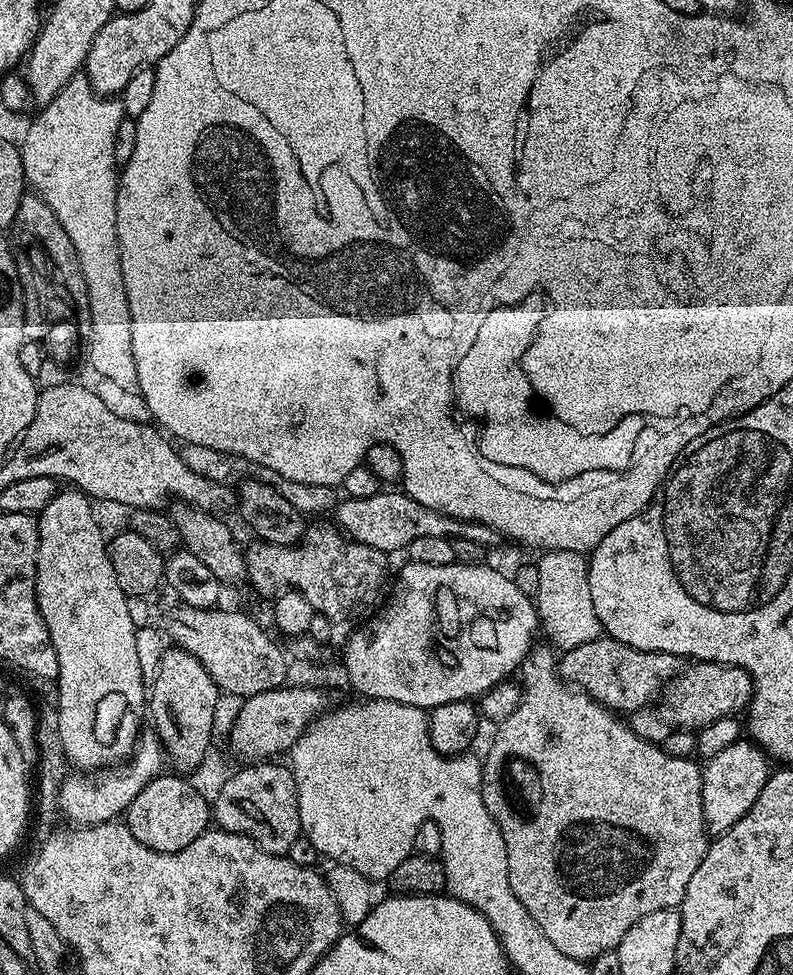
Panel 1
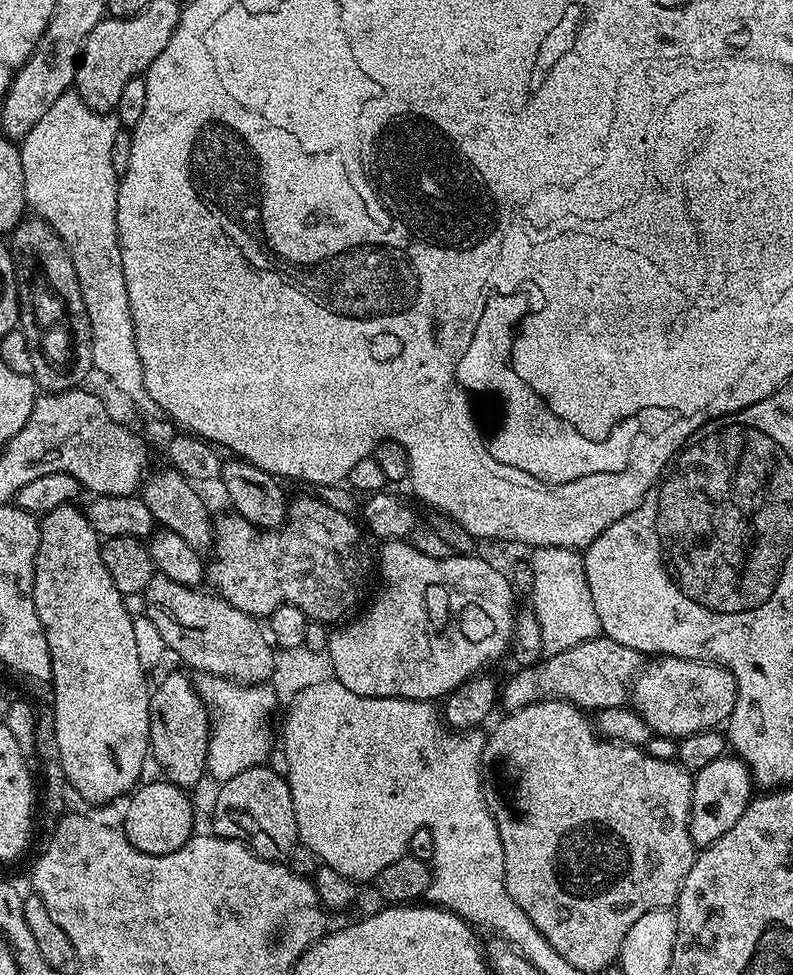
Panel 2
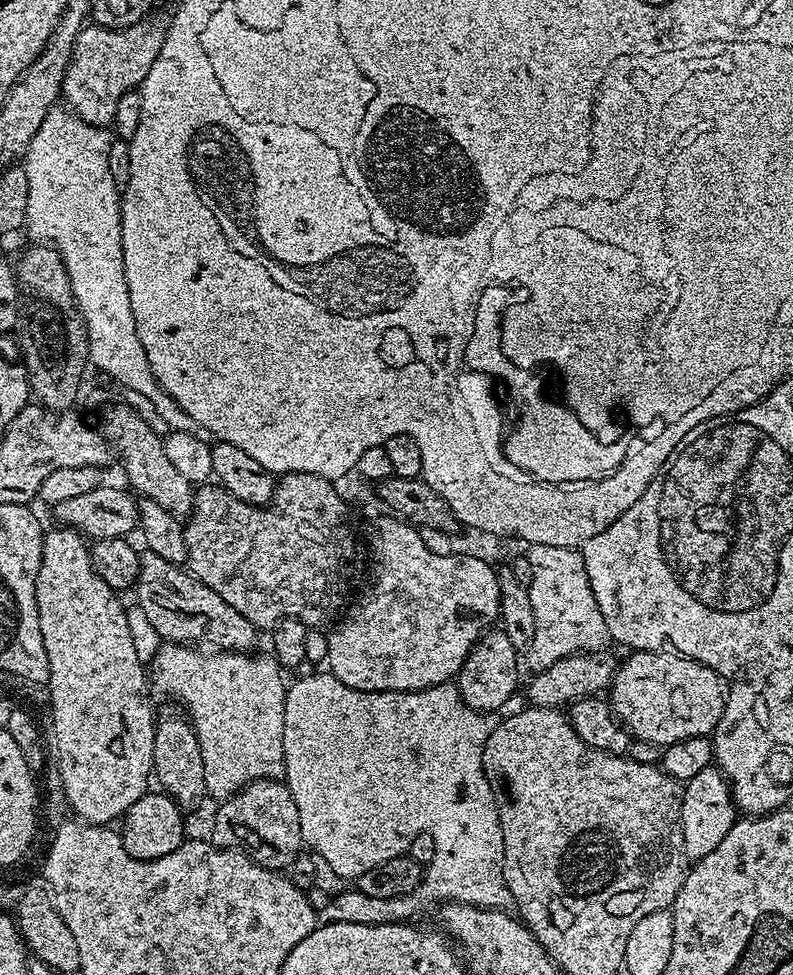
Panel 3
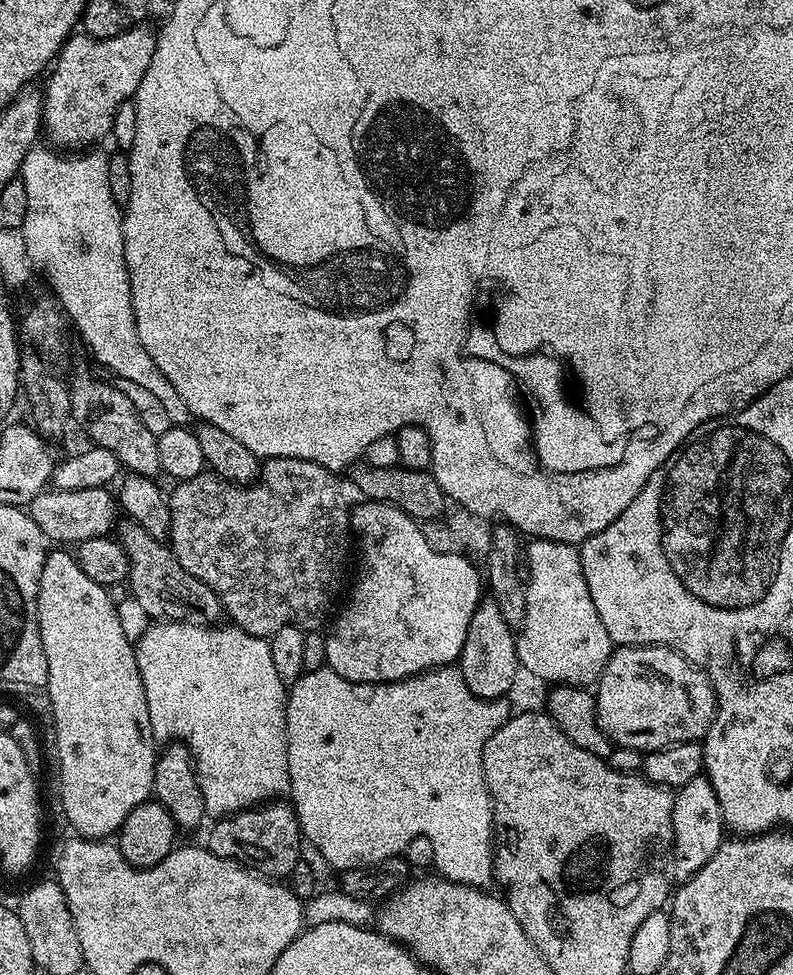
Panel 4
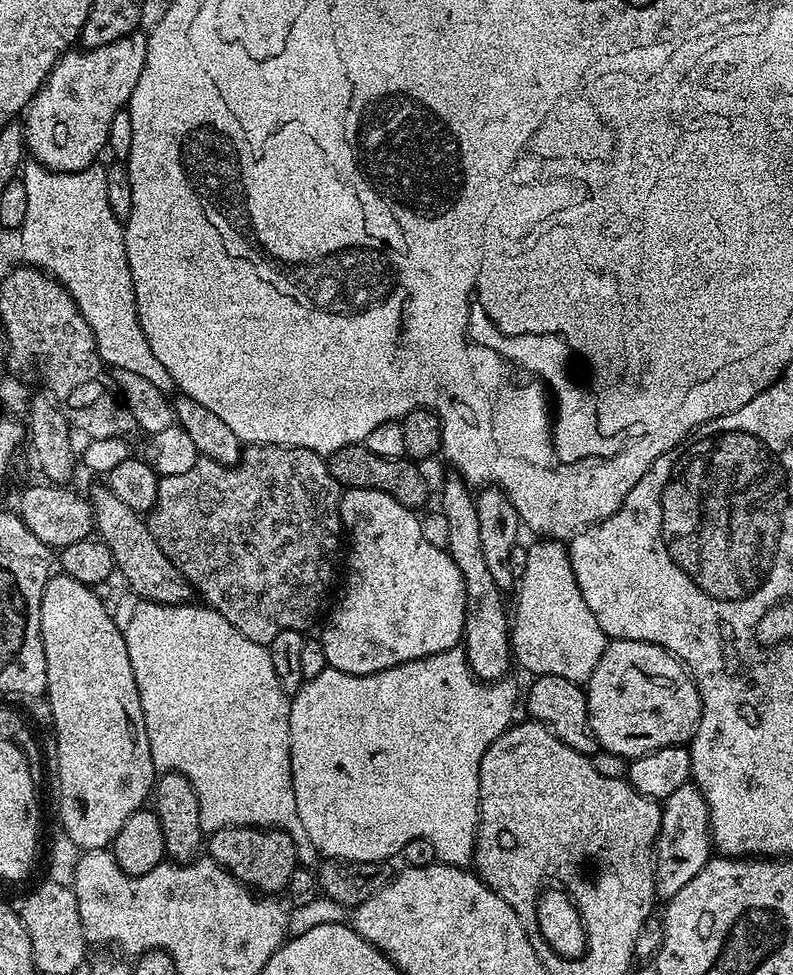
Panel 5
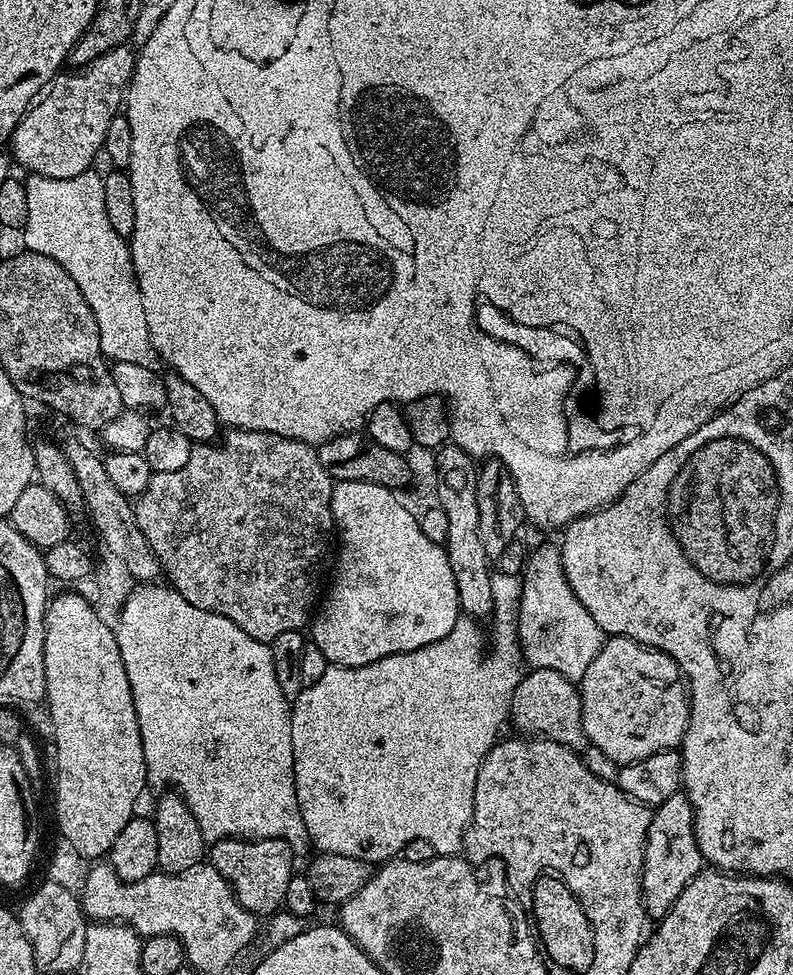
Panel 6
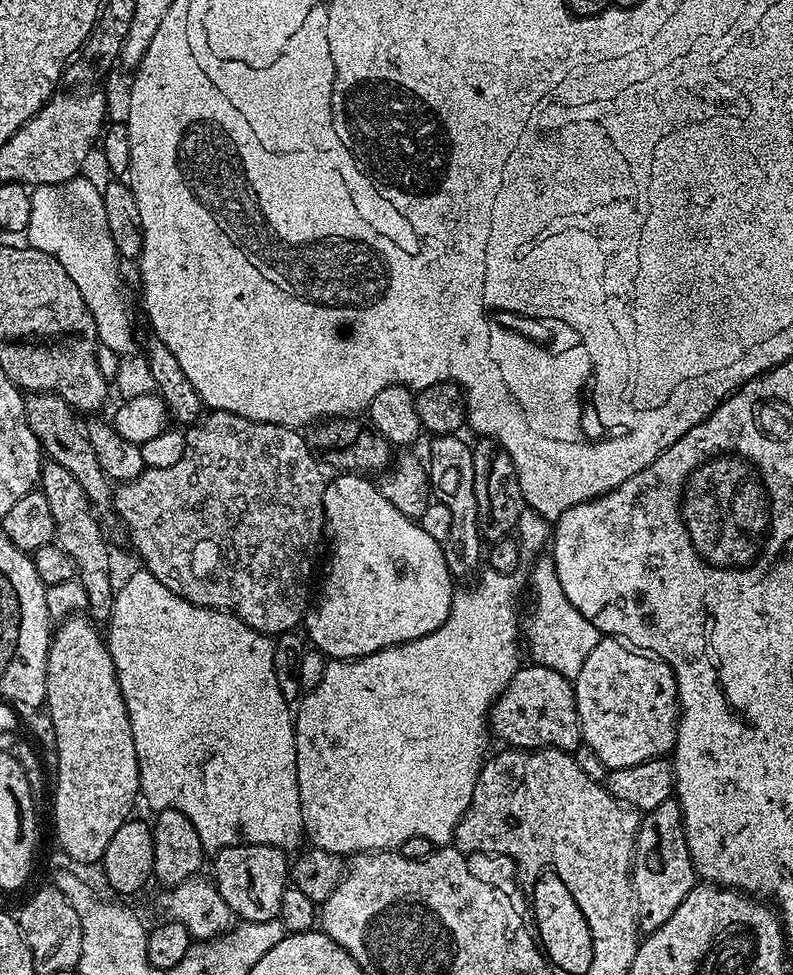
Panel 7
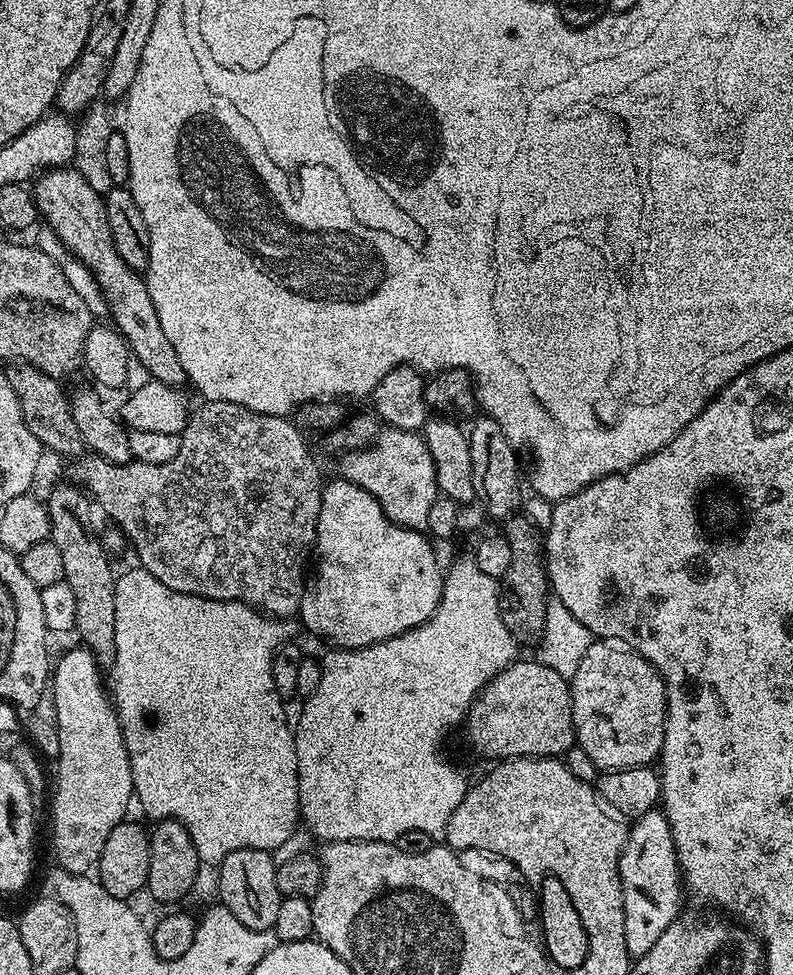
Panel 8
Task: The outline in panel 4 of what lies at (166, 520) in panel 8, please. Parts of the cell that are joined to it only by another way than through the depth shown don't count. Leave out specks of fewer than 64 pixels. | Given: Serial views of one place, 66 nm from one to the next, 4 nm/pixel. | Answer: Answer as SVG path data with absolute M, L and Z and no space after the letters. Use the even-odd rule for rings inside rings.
M282 458L281 460L264 460L258 482L247 486L237 486L215 474L201 474L189 480L179 481L175 485L176 489L168 496L170 530L166 537L167 543L172 553L178 558L182 570L194 574L194 578L206 582L206 586L214 590L214 594L220 600L221 609L232 619L229 621L242 631L250 633L251 636L270 638L287 624L295 624L296 627L305 630L319 629L320 623L324 619L325 621L329 619L328 611L331 610L332 603L340 592L340 583L344 580L344 563L348 560L348 540L350 544L350 504L344 501L344 492L336 480L339 480L337 473L318 466L314 462L298 458Z

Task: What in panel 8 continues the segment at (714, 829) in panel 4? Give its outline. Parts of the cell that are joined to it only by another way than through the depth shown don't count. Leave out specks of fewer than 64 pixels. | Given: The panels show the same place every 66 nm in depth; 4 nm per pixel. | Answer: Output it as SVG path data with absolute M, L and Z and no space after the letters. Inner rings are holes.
M653 810L631 821L620 855L620 881L622 910L626 914L626 950L629 957L635 958L647 954L682 912L680 864L676 861L670 822L663 811Z

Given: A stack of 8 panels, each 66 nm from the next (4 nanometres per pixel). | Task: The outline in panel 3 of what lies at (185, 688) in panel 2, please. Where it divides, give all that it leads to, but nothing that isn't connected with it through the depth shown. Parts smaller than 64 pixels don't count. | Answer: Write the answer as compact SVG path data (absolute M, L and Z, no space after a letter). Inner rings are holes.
M168 706L156 718L154 734L154 758L152 771L159 791L164 792L181 809L196 808L206 800L206 766L202 766L202 746L198 746L198 734L192 729L192 721L179 707Z

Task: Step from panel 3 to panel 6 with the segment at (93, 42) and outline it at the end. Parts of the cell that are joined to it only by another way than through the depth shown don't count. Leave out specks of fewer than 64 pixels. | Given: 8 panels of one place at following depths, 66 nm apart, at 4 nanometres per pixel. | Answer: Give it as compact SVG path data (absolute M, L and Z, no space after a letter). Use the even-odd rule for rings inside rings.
M131 47L115 48L103 52L86 65L77 67L76 72L64 70L48 85L46 91L33 103L32 107L24 113L12 132L10 141L10 156L17 165L25 168L25 173L33 176L45 176L55 180L78 178L78 174L89 171L92 164L104 150L106 142L106 129L110 126L110 118L114 118L121 111L122 101L126 96L132 71L136 68L137 53Z

